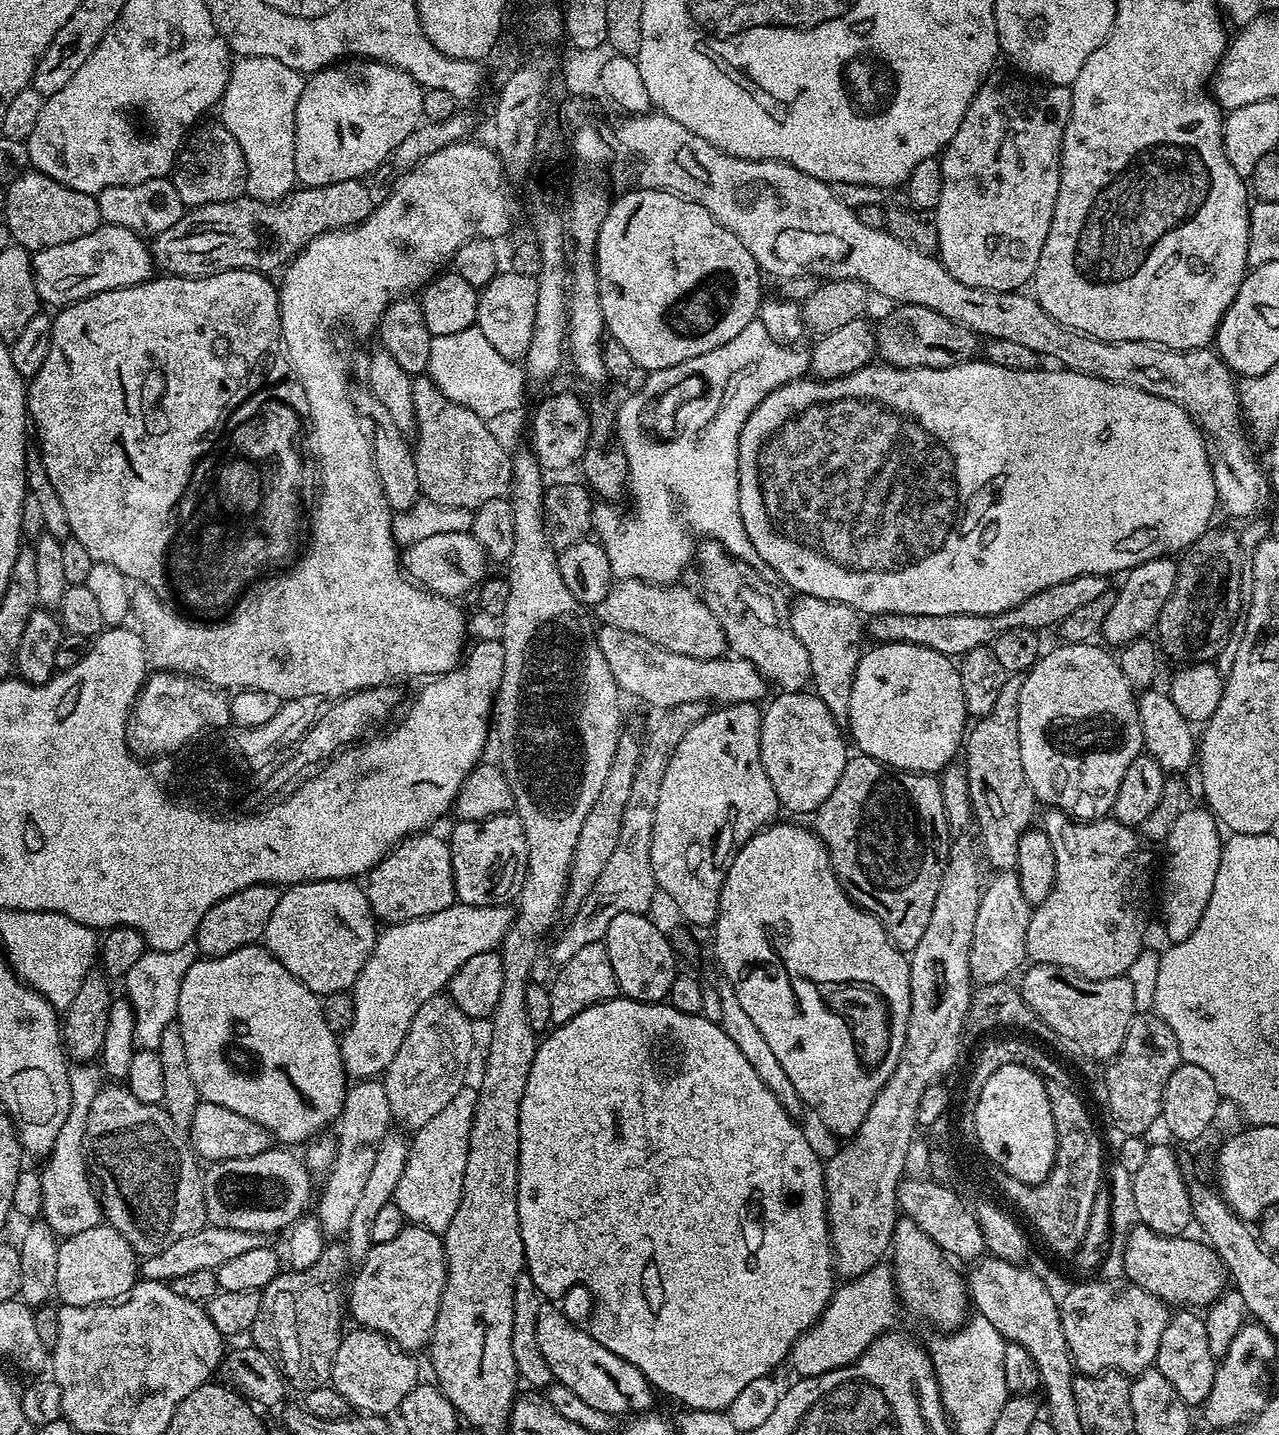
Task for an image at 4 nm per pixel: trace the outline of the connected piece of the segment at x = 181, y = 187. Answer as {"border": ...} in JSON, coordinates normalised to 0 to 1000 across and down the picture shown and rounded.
{"border":[[[174,86],[156,87],[146,95],[141,104],[138,116],[133,121],[136,132],[139,132],[139,138],[142,138],[145,146],[159,144],[164,141],[177,141],[190,137],[194,132],[194,116],[189,107],[189,102],[177,91]]]}

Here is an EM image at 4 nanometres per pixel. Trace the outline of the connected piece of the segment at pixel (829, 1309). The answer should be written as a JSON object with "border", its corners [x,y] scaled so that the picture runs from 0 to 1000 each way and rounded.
{"border":[[[686,880],[680,885],[677,885],[677,888],[661,891],[659,894],[658,898],[656,895],[651,900],[643,916],[638,919],[638,923],[631,925],[619,939],[618,951],[619,951],[620,955],[623,956],[622,957],[623,960],[642,959],[653,953],[660,953],[662,951],[667,951],[686,931],[690,931],[698,925],[697,916],[701,914],[701,910],[702,911],[702,902],[701,895],[698,894],[698,884],[694,880]]]}

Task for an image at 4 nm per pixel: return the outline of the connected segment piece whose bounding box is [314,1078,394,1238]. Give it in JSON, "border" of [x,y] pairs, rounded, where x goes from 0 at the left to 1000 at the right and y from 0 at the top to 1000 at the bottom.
{"border":[[[279,752],[270,761],[269,773],[267,774],[266,780],[261,784],[263,806],[255,820],[256,824],[251,832],[249,830],[249,836],[250,833],[250,838],[247,842],[246,840],[246,846],[250,849],[254,862],[266,863],[271,859],[274,849],[283,833],[286,820],[292,813],[296,799],[299,796],[299,793],[303,792],[307,783],[305,767],[302,765],[299,752]]]}

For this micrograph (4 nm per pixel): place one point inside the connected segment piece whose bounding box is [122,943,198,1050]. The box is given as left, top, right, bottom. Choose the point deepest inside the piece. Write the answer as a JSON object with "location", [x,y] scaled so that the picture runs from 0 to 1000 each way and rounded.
{"location":[120,684]}

